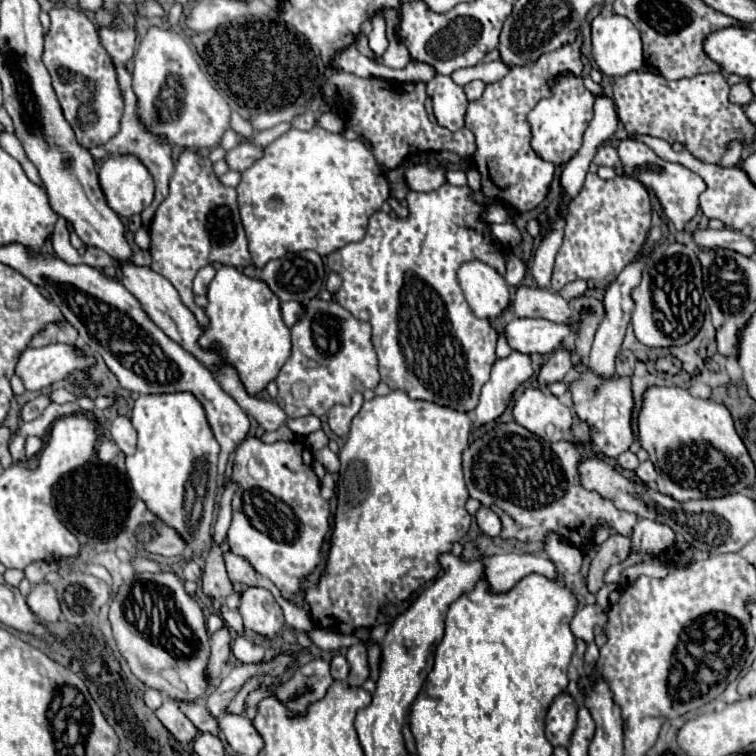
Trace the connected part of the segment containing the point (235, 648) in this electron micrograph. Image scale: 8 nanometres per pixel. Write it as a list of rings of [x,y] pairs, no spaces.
[[[236,636],[236,640],[232,642],[232,652],[234,652],[234,656],[236,656],[240,662],[244,662],[244,664],[262,662],[262,658],[264,658],[262,646],[250,642],[250,640],[244,638],[244,636]]]

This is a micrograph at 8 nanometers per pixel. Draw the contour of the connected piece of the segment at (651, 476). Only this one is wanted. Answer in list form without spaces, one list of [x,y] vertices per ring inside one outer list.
[[[650,460],[642,462],[642,464],[636,468],[636,476],[638,476],[642,482],[646,482],[646,484],[654,484],[654,482],[656,482],[656,470],[654,470],[652,462],[650,462]]]

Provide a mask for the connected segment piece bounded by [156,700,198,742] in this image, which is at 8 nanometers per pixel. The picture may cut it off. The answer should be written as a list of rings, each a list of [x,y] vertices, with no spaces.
[[[164,700],[164,704],[156,710],[156,716],[164,724],[164,728],[168,728],[168,732],[172,732],[172,736],[176,736],[176,740],[180,742],[190,742],[198,734],[196,726],[186,718],[186,714],[172,700]]]

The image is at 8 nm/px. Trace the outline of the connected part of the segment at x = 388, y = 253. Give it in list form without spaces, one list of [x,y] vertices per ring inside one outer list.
[[[448,182],[442,184],[438,190],[432,190],[432,192],[408,192],[408,196],[406,196],[408,210],[410,210],[408,218],[390,218],[388,214],[378,210],[370,216],[370,224],[368,224],[368,232],[366,232],[364,240],[354,242],[354,244],[346,244],[346,246],[342,246],[340,250],[336,250],[328,256],[328,268],[342,276],[342,286],[334,292],[334,300],[342,308],[346,308],[354,318],[364,320],[364,322],[368,318],[368,322],[372,324],[372,342],[374,342],[374,348],[376,348],[376,354],[378,354],[378,368],[380,368],[382,382],[388,384],[390,390],[406,392],[412,400],[428,400],[428,402],[434,402],[434,404],[440,404],[440,406],[446,406],[446,408],[452,408],[452,410],[458,410],[458,412],[464,412],[464,414],[468,414],[476,408],[478,398],[480,398],[480,388],[490,378],[490,368],[498,358],[496,356],[496,336],[498,334],[496,334],[496,328],[492,326],[492,322],[488,318],[476,318],[474,312],[470,310],[470,306],[466,304],[462,288],[456,280],[456,270],[462,262],[480,260],[492,266],[497,272],[506,272],[504,248],[490,236],[488,224],[480,222],[478,216],[480,216],[482,208],[478,204],[474,204],[468,196],[470,196],[468,186],[456,188],[456,186],[450,186]]]

